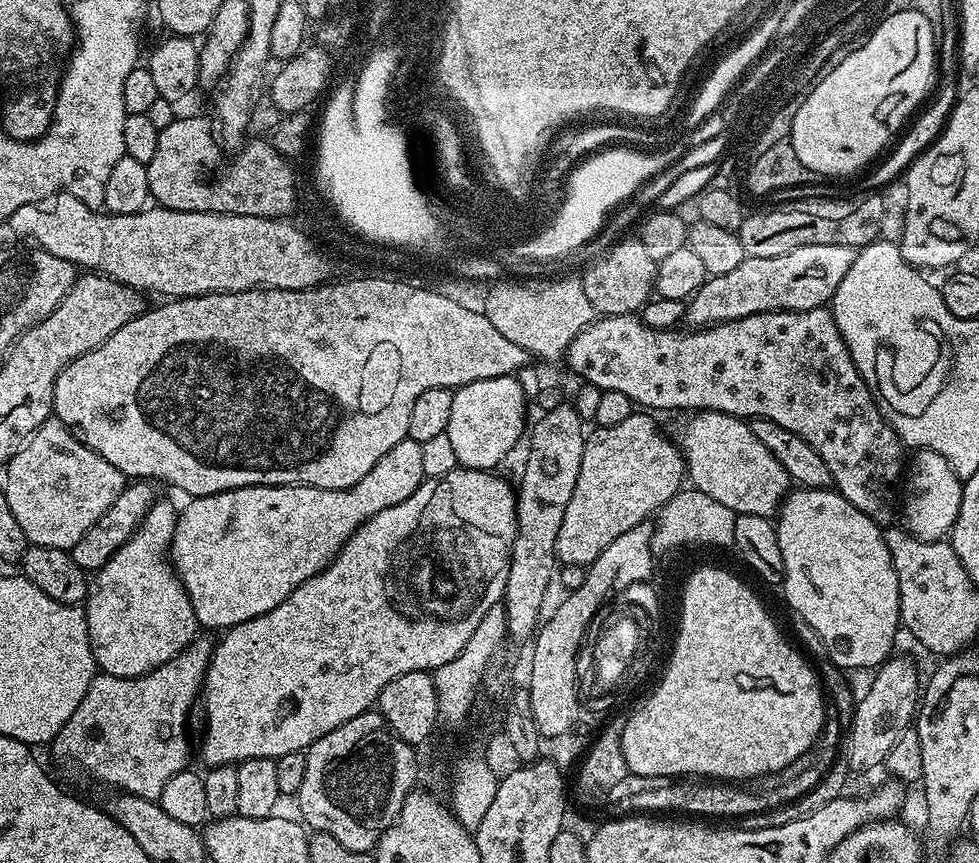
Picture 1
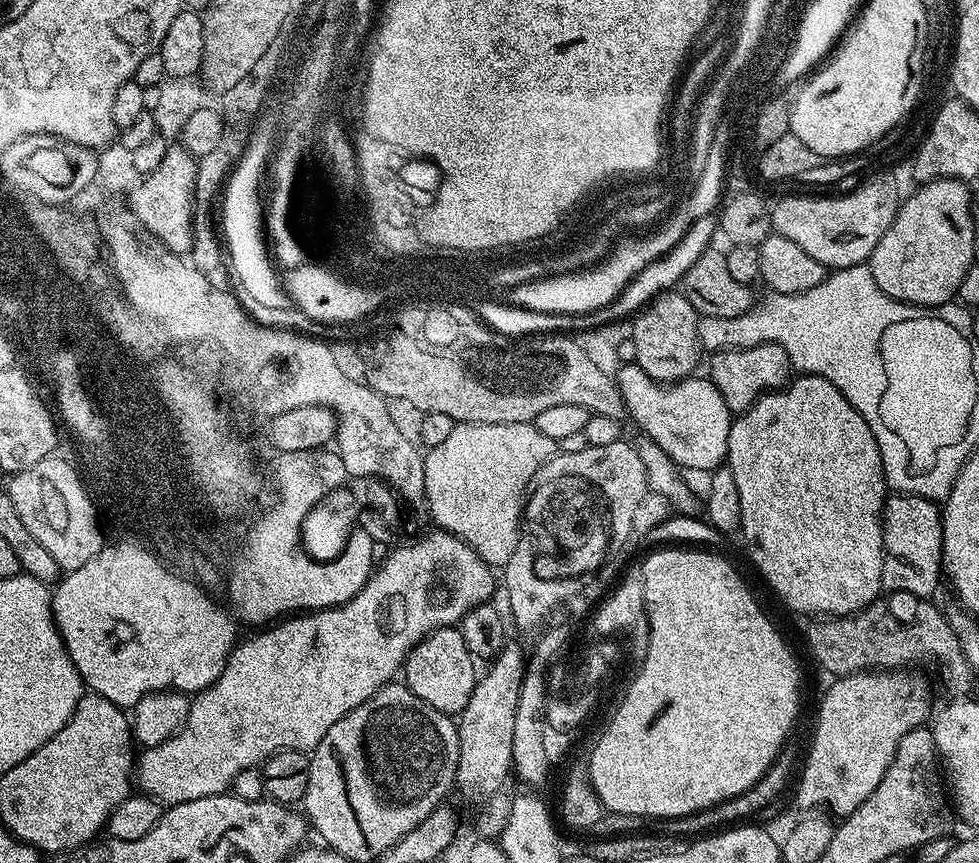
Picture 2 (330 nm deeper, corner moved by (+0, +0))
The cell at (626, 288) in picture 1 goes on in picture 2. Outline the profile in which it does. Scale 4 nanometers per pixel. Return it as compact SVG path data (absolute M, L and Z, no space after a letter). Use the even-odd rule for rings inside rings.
M669 290L660 293L651 304L640 309L631 321L637 356L635 364L641 367L649 378L659 382L675 382L691 377L697 370L702 349L698 338L700 316L690 306L683 291Z

